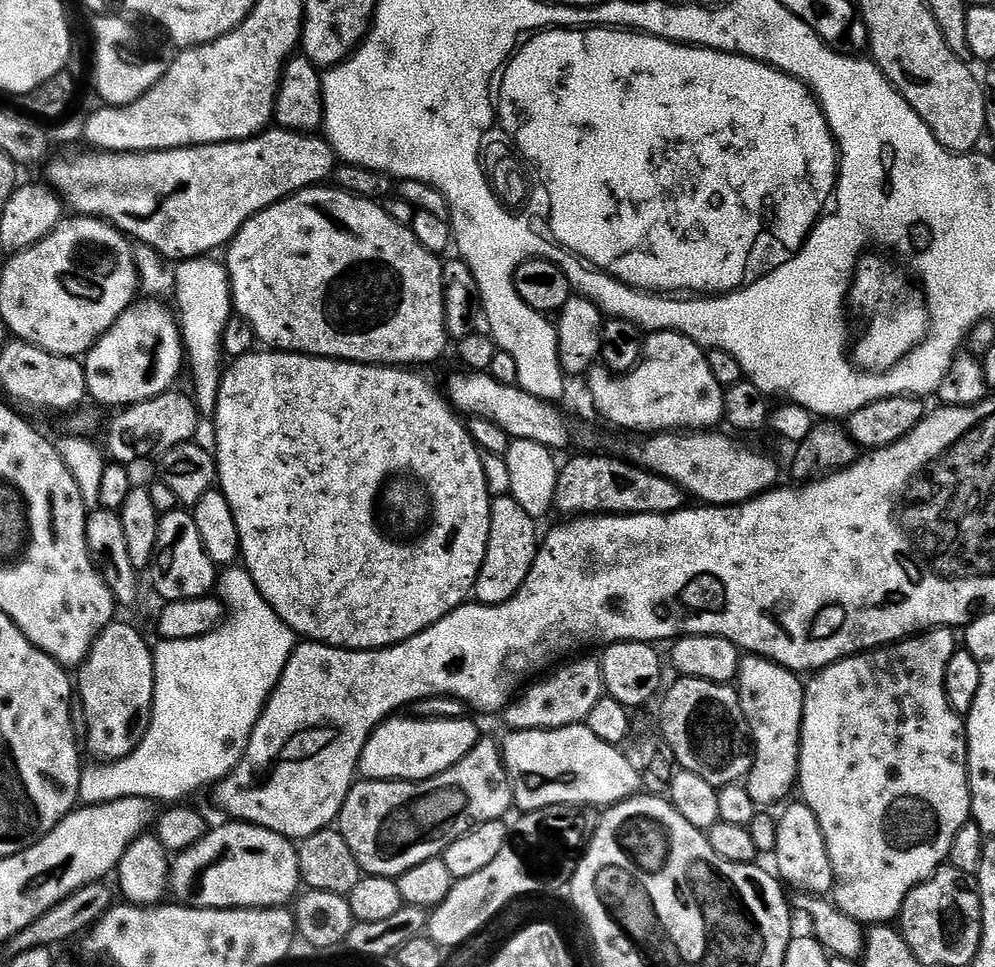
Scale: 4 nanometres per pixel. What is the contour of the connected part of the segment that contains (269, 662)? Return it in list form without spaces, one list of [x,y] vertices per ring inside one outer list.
[[[228,566],[219,573],[218,576],[218,599],[224,605],[226,613],[224,623],[220,624],[210,634],[190,638],[189,640],[166,640],[161,639],[155,645],[152,661],[154,662],[154,698],[152,699],[152,717],[148,723],[148,729],[144,735],[143,742],[138,745],[134,751],[126,758],[121,760],[110,760],[107,762],[92,762],[92,765],[85,767],[80,774],[80,799],[81,805],[105,804],[114,802],[118,798],[130,798],[131,796],[143,796],[145,800],[159,802],[159,800],[168,800],[164,802],[184,802],[187,796],[192,796],[195,792],[200,792],[203,788],[211,789],[232,774],[236,764],[244,757],[244,751],[248,745],[250,734],[258,722],[258,718],[263,714],[264,707],[271,696],[272,691],[276,689],[276,684],[282,678],[282,670],[286,670],[286,662],[290,662],[292,651],[296,649],[298,637],[296,631],[285,622],[278,613],[262,598],[254,578],[250,578],[248,569],[243,566]]]

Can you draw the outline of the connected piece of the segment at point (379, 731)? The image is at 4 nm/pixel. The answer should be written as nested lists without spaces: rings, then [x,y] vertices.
[[[396,714],[372,731],[360,755],[358,772],[365,780],[429,780],[450,770],[482,738],[472,718],[463,720],[423,720],[415,714]]]

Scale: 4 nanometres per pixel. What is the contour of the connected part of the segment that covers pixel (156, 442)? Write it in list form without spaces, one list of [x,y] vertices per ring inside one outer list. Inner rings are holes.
[[[169,390],[141,404],[129,404],[113,415],[116,417],[109,422],[102,439],[102,448],[109,461],[132,466],[135,460],[148,460],[151,456],[159,458],[174,446],[189,443],[195,437],[192,435],[202,423],[202,417],[195,403],[176,391]]]

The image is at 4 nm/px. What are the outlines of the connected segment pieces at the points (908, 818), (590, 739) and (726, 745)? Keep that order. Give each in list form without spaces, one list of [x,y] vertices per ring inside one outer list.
[[[934,628],[925,630],[919,634],[913,635],[911,638],[905,638],[895,644],[887,645],[883,648],[873,648],[866,652],[861,652],[855,656],[846,656],[843,660],[827,664],[825,668],[819,669],[807,681],[804,690],[804,713],[802,714],[802,730],[800,731],[800,774],[798,777],[798,792],[801,792],[803,803],[810,806],[810,810],[814,810],[814,814],[818,818],[818,822],[822,826],[822,838],[826,838],[826,850],[830,854],[830,866],[834,870],[834,886],[832,887],[830,896],[836,907],[840,908],[850,918],[854,918],[862,926],[875,926],[878,924],[888,924],[895,921],[899,917],[902,906],[906,902],[906,898],[915,890],[918,885],[923,884],[925,880],[931,880],[935,872],[940,871],[942,865],[948,860],[950,854],[950,846],[954,846],[954,838],[958,834],[958,830],[962,830],[964,824],[969,823],[972,815],[972,791],[968,785],[968,733],[966,731],[965,721],[962,719],[961,713],[955,712],[950,706],[950,702],[946,698],[946,690],[944,689],[944,679],[946,678],[946,666],[950,662],[950,658],[958,651],[958,636],[953,629],[950,628]]]
[[[587,723],[575,724],[574,726],[566,726],[565,728],[535,728],[534,730],[512,730],[507,733],[509,736],[502,740],[502,751],[504,754],[504,765],[508,771],[508,777],[512,780],[512,790],[514,793],[514,804],[517,809],[521,808],[521,813],[538,812],[546,806],[554,806],[555,804],[570,804],[573,806],[587,806],[593,810],[607,810],[614,804],[623,804],[635,797],[642,788],[642,777],[640,769],[635,763],[632,764],[623,756],[621,749],[615,744],[607,744],[602,742],[602,738],[598,738],[598,734],[594,734],[594,730],[588,728]]]
[[[677,679],[677,684],[663,693],[660,704],[659,735],[674,750],[677,765],[683,771],[706,778],[717,790],[743,781],[752,768],[754,749],[744,722],[740,693],[732,684],[705,680]]]

